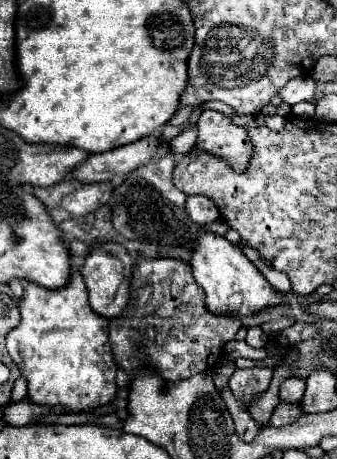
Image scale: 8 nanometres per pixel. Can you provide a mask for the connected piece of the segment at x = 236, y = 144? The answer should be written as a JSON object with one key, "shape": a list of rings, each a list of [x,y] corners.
{"shape":[[[205,109],[197,121],[197,151],[225,159],[235,171],[243,173],[253,155],[253,143],[245,131],[219,111]]]}

